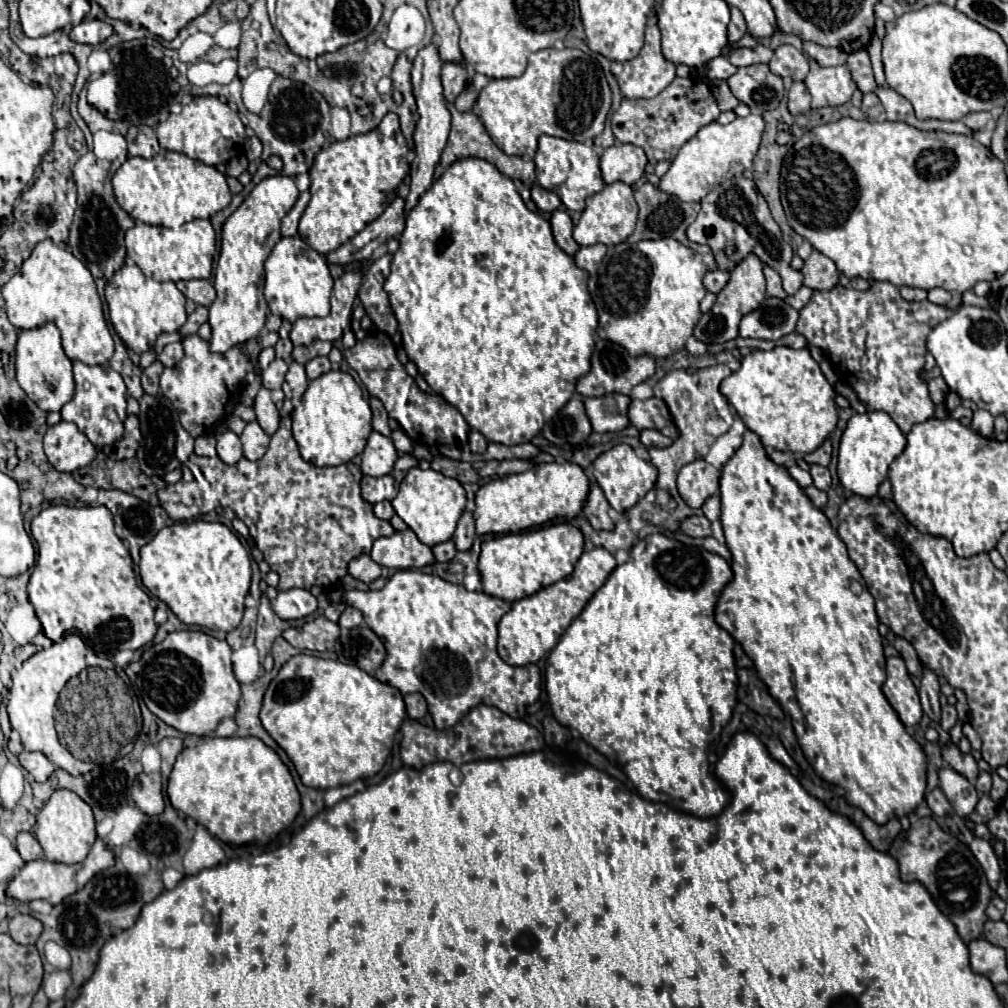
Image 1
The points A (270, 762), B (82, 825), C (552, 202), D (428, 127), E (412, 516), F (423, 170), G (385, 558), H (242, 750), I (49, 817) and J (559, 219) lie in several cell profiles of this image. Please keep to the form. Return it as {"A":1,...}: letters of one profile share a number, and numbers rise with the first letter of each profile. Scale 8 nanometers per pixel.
{"A":1,"B":2,"C":3,"D":4,"E":5,"F":4,"G":6,"H":1,"I":2,"J":7}

